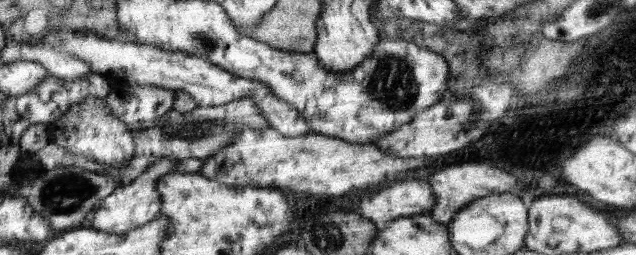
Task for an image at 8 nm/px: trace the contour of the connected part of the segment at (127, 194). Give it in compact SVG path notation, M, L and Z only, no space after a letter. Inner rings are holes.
M167 158L153 162L148 170L141 174L141 177L138 177L136 181L123 184L117 191L100 201L100 204L89 216L86 225L95 228L95 230L101 230L101 232L107 232L107 234L127 234L133 229L155 220L164 204L164 196L161 196L159 190L157 190L157 183L165 174L174 173L174 168L177 167L178 162Z

